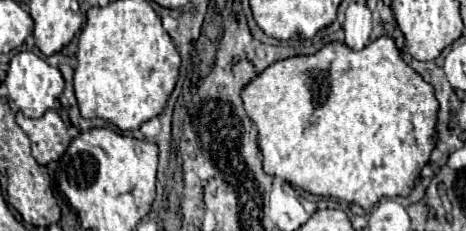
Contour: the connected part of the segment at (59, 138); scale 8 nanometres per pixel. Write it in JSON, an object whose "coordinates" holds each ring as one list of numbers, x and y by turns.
{"coordinates":[[20,111,16,113,16,123,32,141,32,155,40,165,58,161,70,145,66,125,56,111,46,111,40,119,26,119]]}

